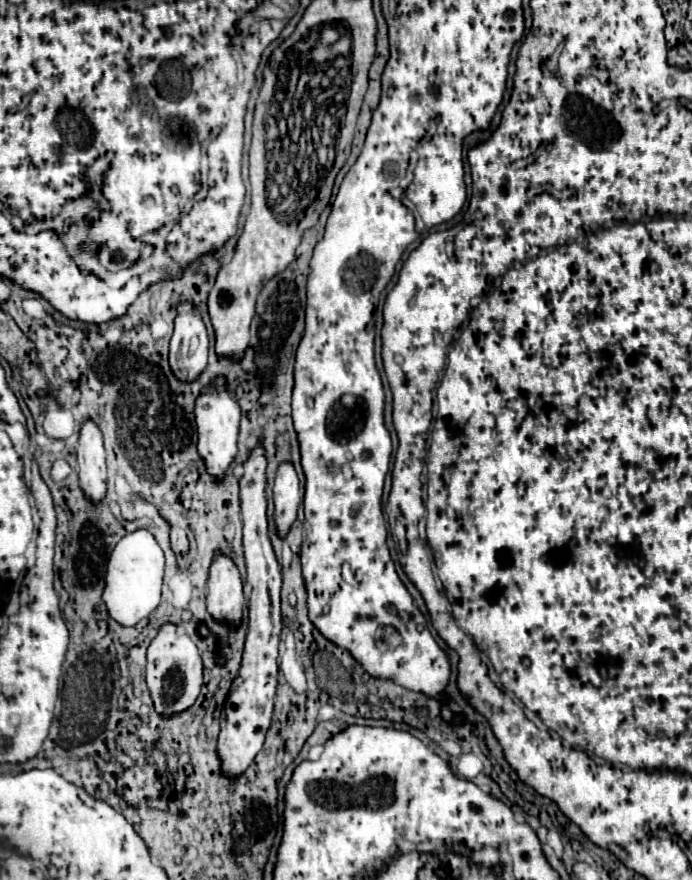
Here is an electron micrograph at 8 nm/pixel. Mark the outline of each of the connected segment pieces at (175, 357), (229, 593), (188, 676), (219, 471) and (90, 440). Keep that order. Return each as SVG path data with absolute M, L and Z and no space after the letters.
M190 302L178 306L176 328L170 340L170 368L180 382L194 382L206 368L208 336L202 318Z
M216 556L208 576L208 612L216 622L228 622L232 628L240 626L244 608L242 580L236 564L228 556Z
M164 624L148 648L146 682L148 682L156 712L166 718L188 710L200 694L200 688L202 688L200 652L188 636L178 636L178 628L174 624Z
M216 378L210 388L200 394L196 400L196 426L198 426L198 454L206 464L206 472L220 482L224 472L234 462L238 452L238 422L240 422L240 406L236 406L234 396L226 390L224 378Z
M86 420L80 430L78 476L84 494L94 504L102 502L106 496L106 456L102 434L92 420Z

